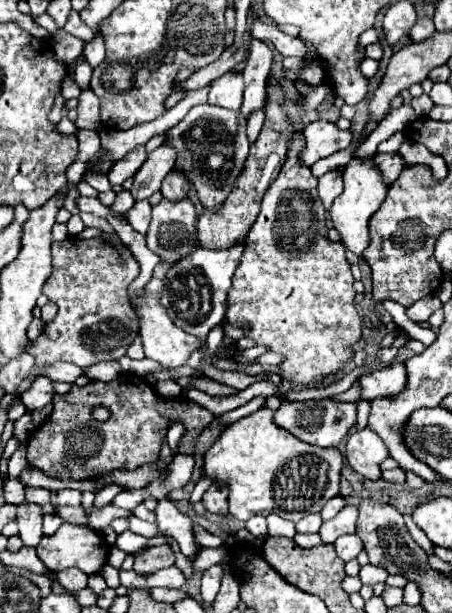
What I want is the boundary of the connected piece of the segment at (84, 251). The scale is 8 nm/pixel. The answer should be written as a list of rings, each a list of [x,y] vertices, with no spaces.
[[[66,238],[52,242],[52,274],[42,292],[58,306],[58,314],[28,346],[28,354],[34,356],[36,366],[44,368],[54,362],[72,362],[88,368],[104,360],[122,358],[138,336],[136,314],[128,306],[126,294],[138,274],[140,266],[136,258],[116,238]]]

